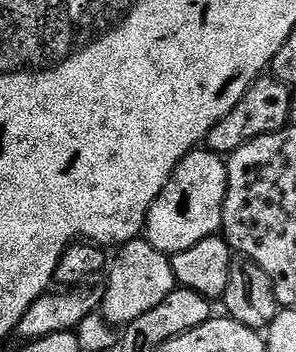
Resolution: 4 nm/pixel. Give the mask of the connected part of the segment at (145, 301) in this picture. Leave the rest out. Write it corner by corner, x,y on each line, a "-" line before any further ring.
145,237
134,238
117,247
115,254
118,255
112,258
108,266
106,295
102,298
102,306
100,302
100,313
111,327
124,328
144,316
144,312
152,312
156,304
160,304
176,289
176,283
170,263
171,255
152,248

